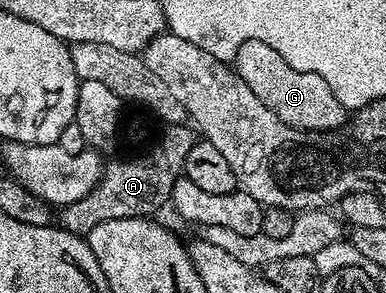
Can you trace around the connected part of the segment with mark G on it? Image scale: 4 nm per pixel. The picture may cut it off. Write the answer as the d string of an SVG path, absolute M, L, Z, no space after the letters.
M246 40L240 45L234 69L246 88L250 88L250 92L254 92L254 96L258 96L258 100L262 100L262 104L266 104L266 108L278 116L278 120L290 124L290 128L336 130L346 121L344 105L338 96L334 96L334 92L330 92L330 84L326 84L322 76L302 72L286 64L286 60L282 60L282 56L278 56L270 44L262 44L262 40Z

